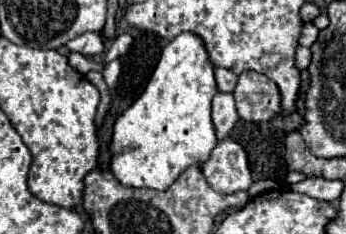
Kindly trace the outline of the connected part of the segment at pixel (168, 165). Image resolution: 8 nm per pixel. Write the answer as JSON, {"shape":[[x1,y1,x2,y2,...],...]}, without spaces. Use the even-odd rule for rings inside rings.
{"shape":[[193,33,177,35,163,51,161,59,135,103,115,121,109,143,111,171,127,187,149,187,165,191,191,165,201,165,217,145,211,121,211,99,217,93,213,65,207,51]]}

